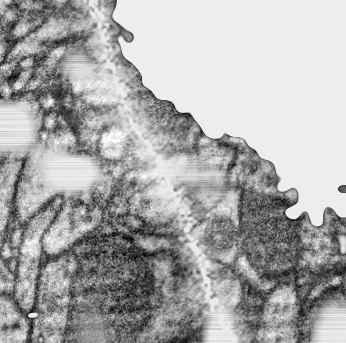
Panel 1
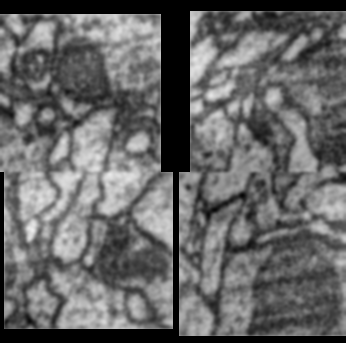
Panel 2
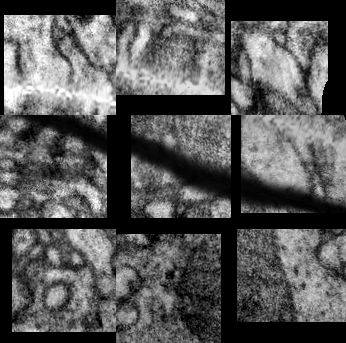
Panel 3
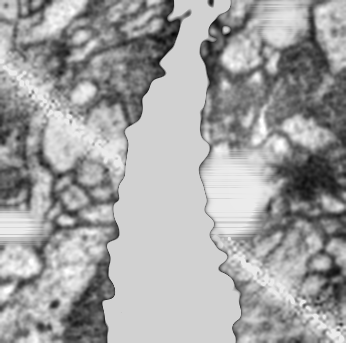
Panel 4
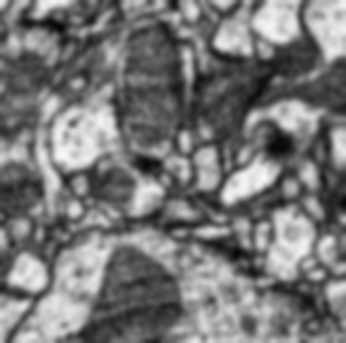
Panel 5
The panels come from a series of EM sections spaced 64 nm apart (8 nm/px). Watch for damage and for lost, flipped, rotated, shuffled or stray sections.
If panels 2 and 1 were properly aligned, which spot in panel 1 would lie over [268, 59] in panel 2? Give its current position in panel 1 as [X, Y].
[77, 38]

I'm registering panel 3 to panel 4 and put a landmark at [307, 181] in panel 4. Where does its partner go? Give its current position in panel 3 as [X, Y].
[53, 146]

